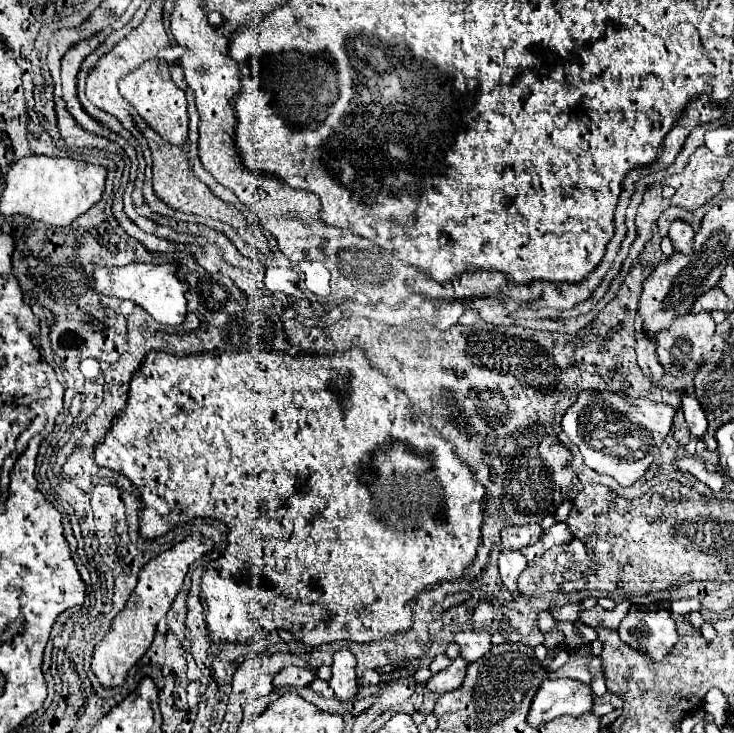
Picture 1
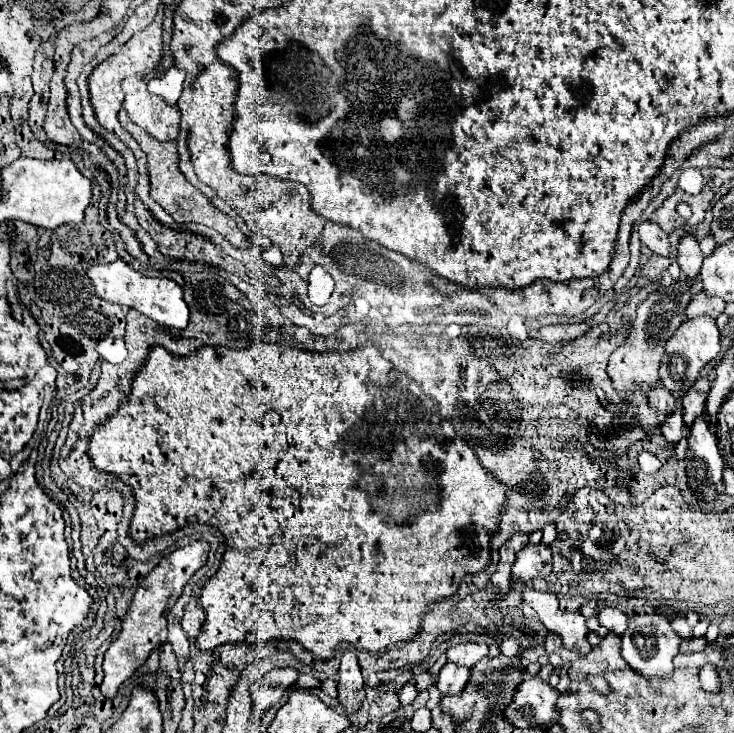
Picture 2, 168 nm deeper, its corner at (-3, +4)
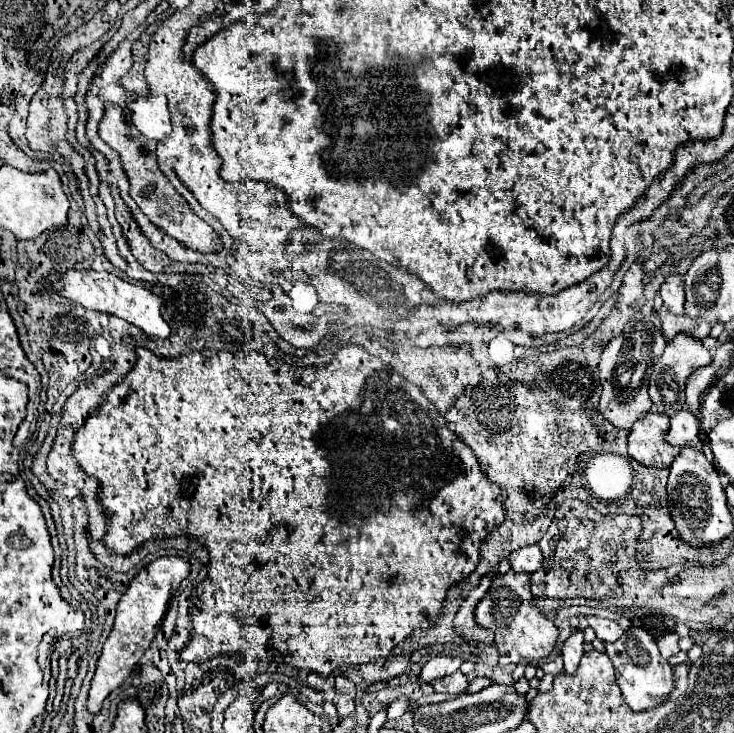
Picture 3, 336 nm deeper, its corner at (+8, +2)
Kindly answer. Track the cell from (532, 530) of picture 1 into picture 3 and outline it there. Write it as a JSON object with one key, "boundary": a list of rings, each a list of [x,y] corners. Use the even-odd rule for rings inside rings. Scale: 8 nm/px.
{"boundary":[[[493,574],[491,576],[485,576],[481,578],[479,586],[475,590],[471,590],[469,598],[463,600],[459,612],[455,614],[455,620],[453,620],[453,628],[455,628],[455,634],[465,638],[465,640],[473,640],[473,642],[481,642],[485,646],[491,646],[493,644],[493,632],[489,630],[481,630],[475,626],[475,620],[473,620],[473,610],[477,606],[477,602],[481,600],[481,596],[489,590],[489,584],[493,580]]]}

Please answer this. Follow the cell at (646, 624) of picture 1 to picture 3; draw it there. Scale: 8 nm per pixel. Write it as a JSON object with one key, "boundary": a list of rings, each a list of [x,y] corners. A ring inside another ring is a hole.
{"boundary":[[[643,628],[625,630],[617,642],[607,644],[607,654],[615,666],[615,678],[617,686],[621,688],[623,700],[627,702],[629,708],[633,708],[633,712],[643,712],[649,710],[651,706],[659,706],[673,692],[675,688],[673,668],[667,660],[661,658],[653,636]]]}

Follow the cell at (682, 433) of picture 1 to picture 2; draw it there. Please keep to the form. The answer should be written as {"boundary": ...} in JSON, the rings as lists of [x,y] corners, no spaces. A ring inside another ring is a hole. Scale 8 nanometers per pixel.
{"boundary":[[[700,378],[684,396],[682,396],[682,408],[684,408],[684,424],[690,426],[696,417],[704,418],[709,423],[709,416],[706,412],[706,399],[710,390],[710,380]]]}

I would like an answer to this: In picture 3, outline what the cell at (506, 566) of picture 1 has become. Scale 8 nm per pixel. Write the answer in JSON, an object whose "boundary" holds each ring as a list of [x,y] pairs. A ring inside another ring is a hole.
{"boundary":[[[573,632],[569,636],[569,640],[565,642],[563,650],[561,650],[561,656],[563,656],[563,662],[565,662],[565,668],[563,672],[573,676],[577,672],[577,666],[579,666],[579,660],[583,656],[583,632]]]}

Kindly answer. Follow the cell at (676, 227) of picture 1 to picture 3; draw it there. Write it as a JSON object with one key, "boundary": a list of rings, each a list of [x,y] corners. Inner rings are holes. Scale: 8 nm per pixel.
{"boundary":[[[679,274],[667,276],[665,284],[661,286],[661,298],[671,314],[683,314],[685,290],[683,290],[683,278]]]}

